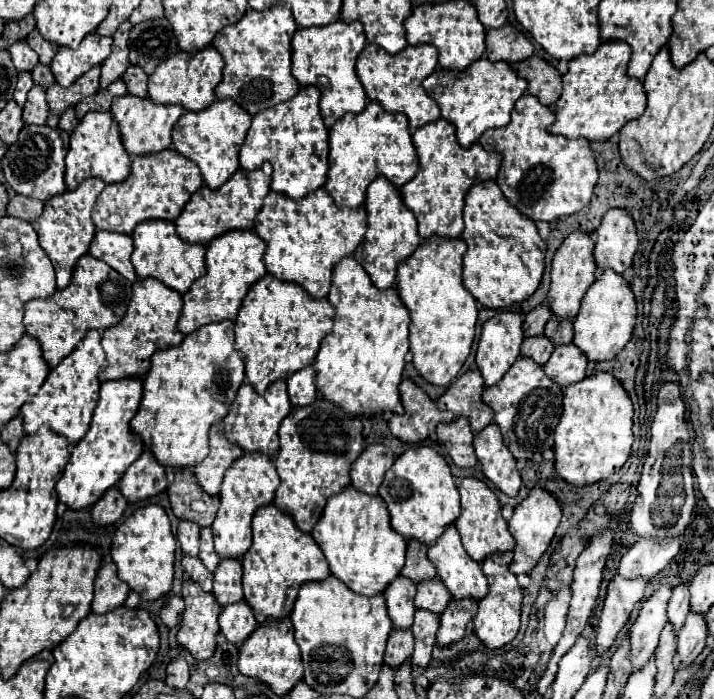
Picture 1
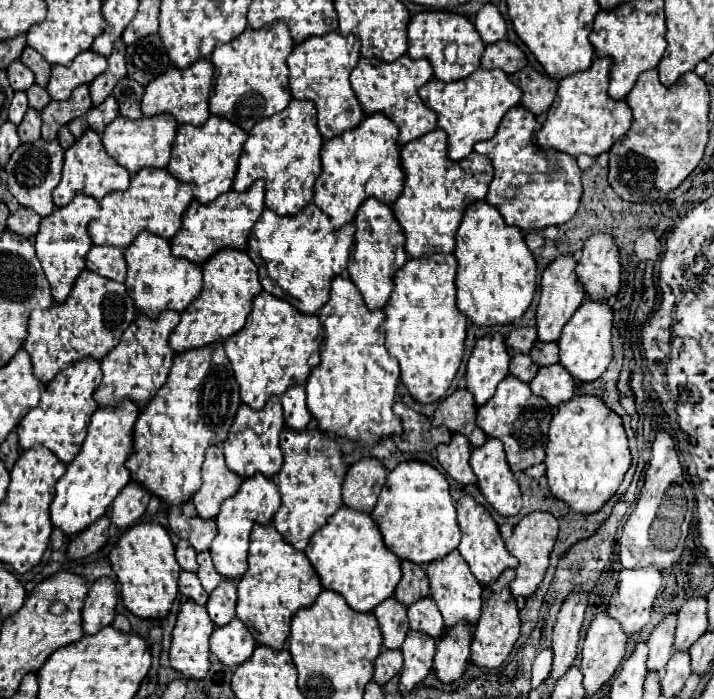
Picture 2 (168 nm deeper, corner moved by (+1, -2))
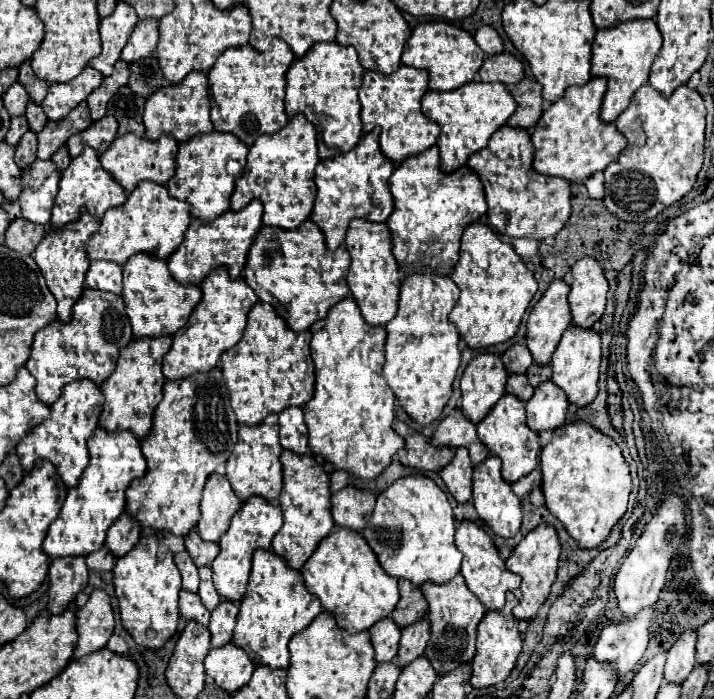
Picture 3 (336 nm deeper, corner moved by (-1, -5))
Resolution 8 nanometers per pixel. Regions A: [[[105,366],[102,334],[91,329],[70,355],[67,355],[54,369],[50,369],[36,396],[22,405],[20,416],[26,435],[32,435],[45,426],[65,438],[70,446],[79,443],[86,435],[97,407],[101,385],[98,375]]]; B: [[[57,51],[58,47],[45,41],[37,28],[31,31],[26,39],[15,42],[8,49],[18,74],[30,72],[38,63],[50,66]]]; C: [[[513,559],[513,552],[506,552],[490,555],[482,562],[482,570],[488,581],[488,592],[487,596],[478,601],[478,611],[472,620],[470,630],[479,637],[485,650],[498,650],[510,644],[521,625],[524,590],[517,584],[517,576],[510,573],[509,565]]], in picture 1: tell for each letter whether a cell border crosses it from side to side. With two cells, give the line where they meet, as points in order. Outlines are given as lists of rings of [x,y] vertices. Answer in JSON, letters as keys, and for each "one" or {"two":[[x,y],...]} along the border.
{"A":"one","B":{"two":[[24,40],[34,51],[38,62]]},"C":"one"}

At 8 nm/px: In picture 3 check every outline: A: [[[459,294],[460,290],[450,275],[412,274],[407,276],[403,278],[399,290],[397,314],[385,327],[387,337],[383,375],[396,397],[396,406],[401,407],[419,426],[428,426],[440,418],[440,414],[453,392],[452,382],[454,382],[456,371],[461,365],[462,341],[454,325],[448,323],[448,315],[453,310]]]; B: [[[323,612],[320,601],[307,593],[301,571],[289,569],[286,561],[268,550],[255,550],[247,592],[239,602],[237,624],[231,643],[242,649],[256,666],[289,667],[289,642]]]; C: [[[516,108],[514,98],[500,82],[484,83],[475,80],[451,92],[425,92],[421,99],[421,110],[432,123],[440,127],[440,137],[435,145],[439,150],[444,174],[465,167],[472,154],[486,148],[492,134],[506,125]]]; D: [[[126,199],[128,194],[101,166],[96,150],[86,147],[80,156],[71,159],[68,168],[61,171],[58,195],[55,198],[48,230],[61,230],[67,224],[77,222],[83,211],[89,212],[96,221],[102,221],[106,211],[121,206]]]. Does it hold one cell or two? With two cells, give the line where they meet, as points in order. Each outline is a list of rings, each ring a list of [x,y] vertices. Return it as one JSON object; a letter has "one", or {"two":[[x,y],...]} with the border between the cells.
{"A":"one","B":"one","C":"one","D":"one"}

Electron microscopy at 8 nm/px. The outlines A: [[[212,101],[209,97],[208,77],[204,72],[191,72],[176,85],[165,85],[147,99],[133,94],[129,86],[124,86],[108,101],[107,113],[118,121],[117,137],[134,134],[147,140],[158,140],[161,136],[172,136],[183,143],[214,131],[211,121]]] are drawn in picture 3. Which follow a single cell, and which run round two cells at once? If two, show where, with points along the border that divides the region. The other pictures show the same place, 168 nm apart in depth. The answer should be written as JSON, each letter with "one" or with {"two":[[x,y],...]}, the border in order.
{"A":{"two":[[146,99],[141,115],[145,136]]}}

